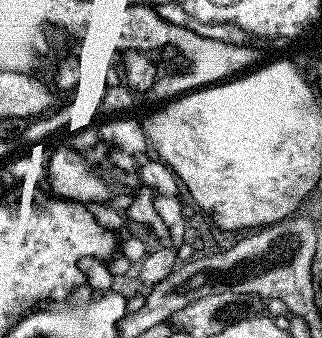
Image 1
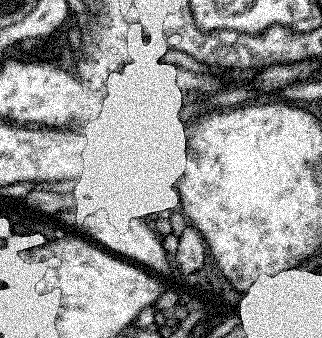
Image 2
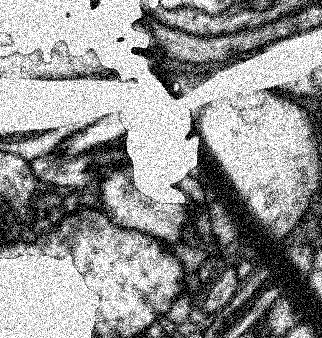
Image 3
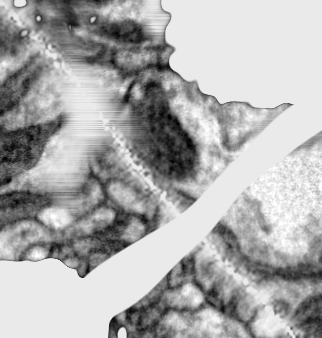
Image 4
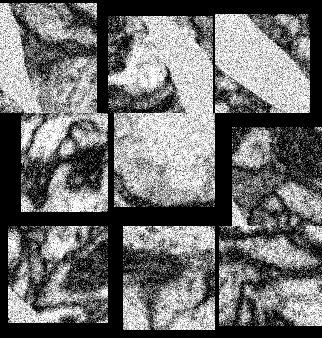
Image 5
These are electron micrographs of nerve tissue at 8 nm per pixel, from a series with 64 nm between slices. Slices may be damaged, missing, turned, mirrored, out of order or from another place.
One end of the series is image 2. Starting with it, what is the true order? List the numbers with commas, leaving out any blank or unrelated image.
2, 3, 1, 5, 4

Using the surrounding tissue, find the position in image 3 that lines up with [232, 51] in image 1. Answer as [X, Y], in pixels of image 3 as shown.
[196, 41]

